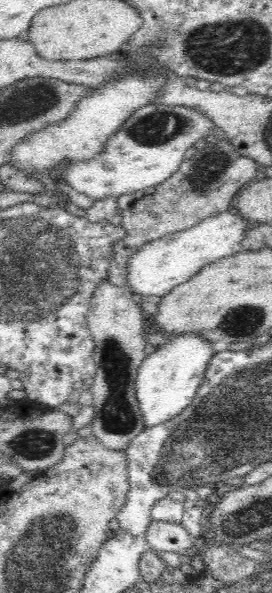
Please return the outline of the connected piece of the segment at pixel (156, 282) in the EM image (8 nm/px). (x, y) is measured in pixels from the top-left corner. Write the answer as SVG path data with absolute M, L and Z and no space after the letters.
M225 212L208 216L198 225L184 231L169 233L141 245L128 260L125 281L128 282L129 290L139 297L170 293L177 285L190 280L205 265L244 251L241 241L251 225L242 216Z

